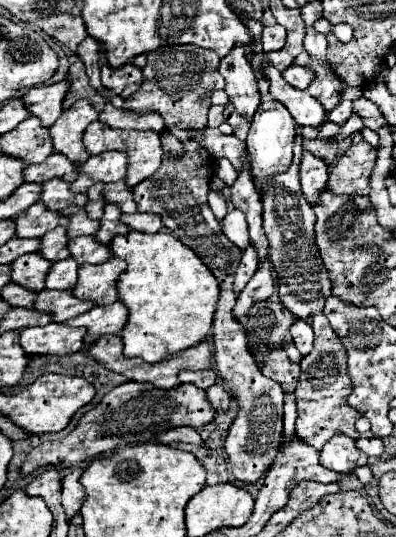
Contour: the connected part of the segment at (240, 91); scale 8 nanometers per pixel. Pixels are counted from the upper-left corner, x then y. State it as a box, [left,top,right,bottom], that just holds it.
[218,48,260,120]

